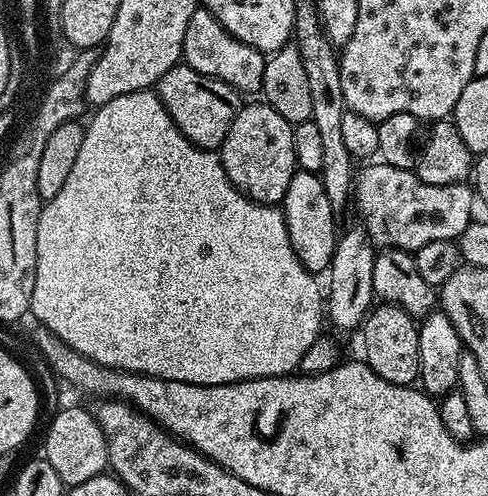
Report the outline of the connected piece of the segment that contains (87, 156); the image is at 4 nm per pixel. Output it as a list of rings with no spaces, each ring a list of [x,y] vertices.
[[[154,90],[134,91],[113,97],[98,109],[100,111],[92,117],[91,124],[86,124],[77,161],[61,190],[99,191],[99,195],[111,195],[111,191],[131,191],[131,227],[127,227],[127,243],[119,239],[119,235],[123,235],[123,227],[119,227],[119,219],[123,219],[123,215],[119,215],[119,211],[115,211],[115,227],[99,223],[99,227],[83,227],[83,231],[79,231],[79,235],[83,235],[83,239],[79,239],[79,243],[83,243],[79,251],[83,251],[83,267],[87,267],[87,271],[83,271],[83,275],[87,275],[83,283],[99,283],[99,291],[103,291],[103,295],[115,287],[115,299],[119,299],[119,291],[123,291],[123,263],[127,263],[127,283],[131,283],[131,323],[51,323],[47,330],[95,363],[165,381],[185,381],[189,385],[229,385],[237,381],[292,374],[298,368],[301,357],[324,330],[325,291],[321,283],[315,280],[318,278],[307,271],[305,265],[301,265],[297,253],[293,251],[282,210],[275,205],[254,203],[249,196],[242,195],[229,181],[218,150],[206,151],[194,147],[183,136],[181,129],[177,129],[173,117],[169,117],[165,105]]]

